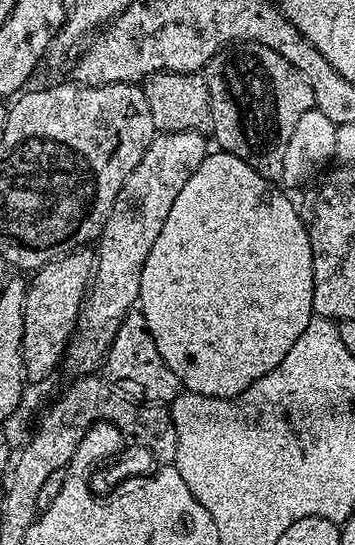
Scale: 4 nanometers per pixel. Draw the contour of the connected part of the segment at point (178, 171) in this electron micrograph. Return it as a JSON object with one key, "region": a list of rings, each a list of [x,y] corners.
{"region":[[[197,130],[189,132],[159,132],[149,144],[145,156],[141,156],[141,164],[133,168],[131,175],[125,180],[113,208],[109,212],[103,233],[97,239],[97,269],[87,288],[87,297],[83,299],[83,307],[75,325],[75,335],[67,345],[65,366],[72,370],[72,375],[87,376],[100,369],[101,363],[107,356],[107,348],[113,344],[113,336],[117,328],[121,328],[121,320],[133,309],[139,300],[141,288],[141,272],[145,268],[145,260],[149,256],[149,248],[161,236],[161,228],[169,216],[169,208],[173,208],[173,200],[189,184],[189,176],[201,168],[207,158],[209,147],[202,133]]]}

